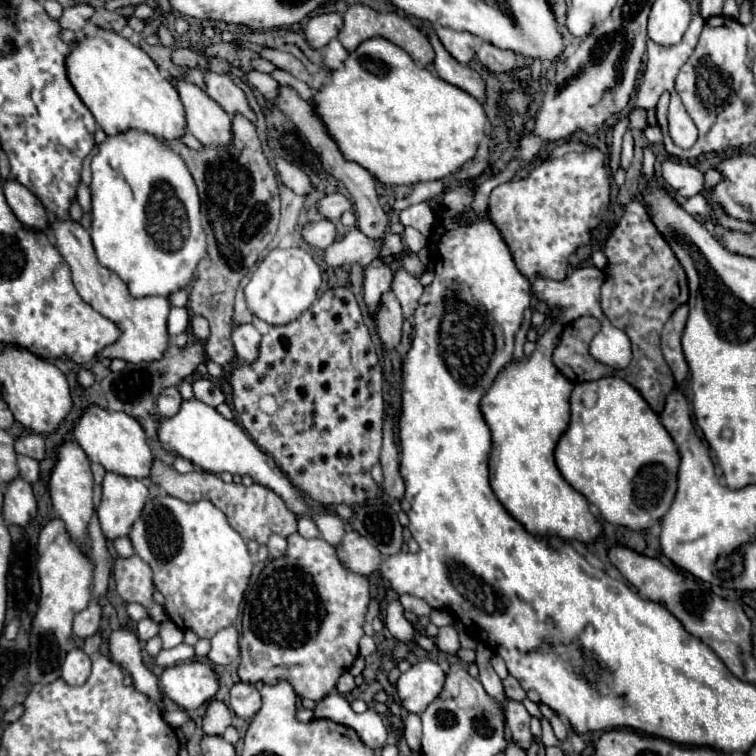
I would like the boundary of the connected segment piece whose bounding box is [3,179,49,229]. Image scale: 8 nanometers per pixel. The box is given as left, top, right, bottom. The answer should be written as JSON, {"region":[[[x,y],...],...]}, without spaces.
{"region":[[[7,179],[3,181],[3,191],[9,207],[21,223],[27,223],[27,227],[45,229],[45,225],[49,223],[49,213],[39,203],[39,199],[31,191],[27,191],[27,187],[23,187],[15,179]]]}

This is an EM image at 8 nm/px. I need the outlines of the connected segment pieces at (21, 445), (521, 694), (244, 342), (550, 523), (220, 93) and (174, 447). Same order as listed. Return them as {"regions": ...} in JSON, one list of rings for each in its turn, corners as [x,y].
{"regions":[[[[33,433],[33,435],[21,435],[15,439],[15,451],[21,455],[31,455],[33,459],[41,461],[45,455],[45,441],[41,435]]],[[[507,677],[507,679],[503,679],[503,689],[505,689],[505,695],[507,695],[507,699],[517,699],[517,701],[523,701],[527,695],[525,695],[525,691],[521,689],[521,685],[519,685],[519,681],[515,679],[515,677]]],[[[241,323],[241,325],[233,327],[231,341],[233,341],[235,353],[239,359],[243,359],[247,363],[251,363],[251,359],[255,359],[257,349],[259,349],[259,339],[261,339],[261,333],[251,323]]],[[[553,323],[537,339],[537,347],[529,359],[507,363],[495,377],[489,391],[481,397],[479,407],[491,429],[491,435],[493,435],[491,487],[493,487],[497,499],[503,503],[503,507],[531,533],[557,535],[563,539],[579,539],[581,543],[591,543],[599,535],[601,525],[595,519],[595,515],[589,511],[587,499],[561,477],[561,473],[555,465],[555,457],[553,457],[555,445],[557,445],[561,433],[569,425],[569,397],[573,391],[573,383],[565,375],[561,375],[559,369],[551,361],[551,355],[559,343],[561,331],[563,331],[563,325]]],[[[205,69],[203,75],[205,75],[205,93],[213,101],[217,101],[229,115],[243,113],[251,123],[255,123],[255,113],[249,109],[245,93],[227,75],[219,75],[211,69]]],[[[187,399],[181,401],[179,411],[173,417],[159,417],[157,419],[157,437],[163,445],[165,451],[171,451],[183,459],[189,459],[195,467],[201,467],[203,471],[209,473],[237,473],[237,475],[249,475],[253,477],[255,483],[261,483],[269,489],[273,489],[281,499],[285,499],[285,505],[293,513],[303,513],[307,511],[307,505],[301,497],[301,493],[289,483],[289,479],[279,471],[275,461],[267,457],[255,443],[253,439],[239,427],[235,421],[225,419],[217,409],[209,407],[207,403],[199,399]]]]}

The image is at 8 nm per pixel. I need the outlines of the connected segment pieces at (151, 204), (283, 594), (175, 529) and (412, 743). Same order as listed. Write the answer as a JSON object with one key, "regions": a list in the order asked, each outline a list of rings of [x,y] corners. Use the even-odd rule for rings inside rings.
{"regions":[[[[129,129],[125,133],[117,133],[113,137],[105,137],[103,143],[97,145],[97,153],[95,157],[91,159],[91,171],[93,171],[93,179],[91,179],[91,239],[93,239],[93,245],[95,245],[95,253],[97,253],[97,259],[103,267],[115,271],[129,287],[129,293],[133,297],[145,297],[145,295],[161,295],[161,297],[169,297],[173,291],[177,289],[183,289],[187,287],[187,283],[193,279],[193,273],[195,273],[195,267],[199,263],[199,259],[203,259],[203,255],[207,255],[207,245],[205,245],[205,235],[203,235],[203,227],[201,227],[201,215],[199,215],[199,207],[201,207],[201,201],[199,201],[199,195],[197,195],[197,187],[195,187],[195,181],[191,177],[191,173],[187,171],[187,165],[183,163],[183,159],[175,153],[173,145],[165,139],[159,139],[151,133],[143,133],[143,131],[137,131],[137,129]]],[[[293,533],[287,537],[287,551],[283,557],[279,559],[271,559],[265,569],[261,571],[259,579],[255,581],[255,585],[251,587],[249,595],[245,599],[245,609],[243,609],[243,631],[241,631],[241,639],[239,639],[239,647],[241,647],[241,657],[239,657],[239,677],[241,681],[245,683],[257,683],[257,681],[263,681],[263,683],[275,683],[277,679],[287,679],[299,697],[307,697],[307,699],[313,699],[313,701],[319,701],[323,699],[323,695],[329,695],[331,689],[335,687],[337,679],[341,677],[341,673],[345,669],[351,667],[353,659],[357,657],[357,643],[359,639],[363,637],[363,623],[365,623],[365,613],[367,613],[367,605],[369,605],[369,599],[371,599],[371,589],[369,589],[369,581],[367,577],[363,575],[355,575],[353,571],[347,571],[339,559],[337,559],[337,553],[335,553],[335,547],[331,547],[325,539],[305,539],[301,537],[299,533]]],[[[171,495],[153,497],[145,503],[143,513],[133,523],[129,537],[135,553],[153,569],[155,589],[165,595],[165,607],[177,627],[193,629],[199,637],[209,639],[211,635],[215,635],[215,631],[229,627],[235,621],[251,577],[253,561],[243,537],[227,523],[223,511],[219,511],[211,501],[199,499],[193,503],[185,503]]],[[[409,713],[407,719],[403,721],[403,725],[405,725],[403,737],[405,737],[407,745],[411,747],[411,751],[417,753],[419,747],[421,747],[421,719],[419,719],[419,715]]]]}

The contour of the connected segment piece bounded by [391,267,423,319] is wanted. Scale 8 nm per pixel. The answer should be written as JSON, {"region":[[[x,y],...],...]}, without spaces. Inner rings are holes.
{"region":[[[399,267],[393,275],[393,281],[391,281],[391,291],[395,293],[395,297],[399,299],[401,307],[403,307],[403,315],[407,319],[411,319],[415,307],[417,307],[417,301],[419,301],[419,295],[423,293],[423,285],[419,283],[417,277],[413,277],[411,273],[407,273],[403,267]]]}

